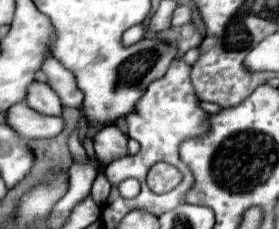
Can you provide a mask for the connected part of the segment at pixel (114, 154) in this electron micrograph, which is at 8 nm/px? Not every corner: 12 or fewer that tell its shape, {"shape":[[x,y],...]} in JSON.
{"shape":[[116,124],[92,139],[104,164],[126,156],[128,136]]}

